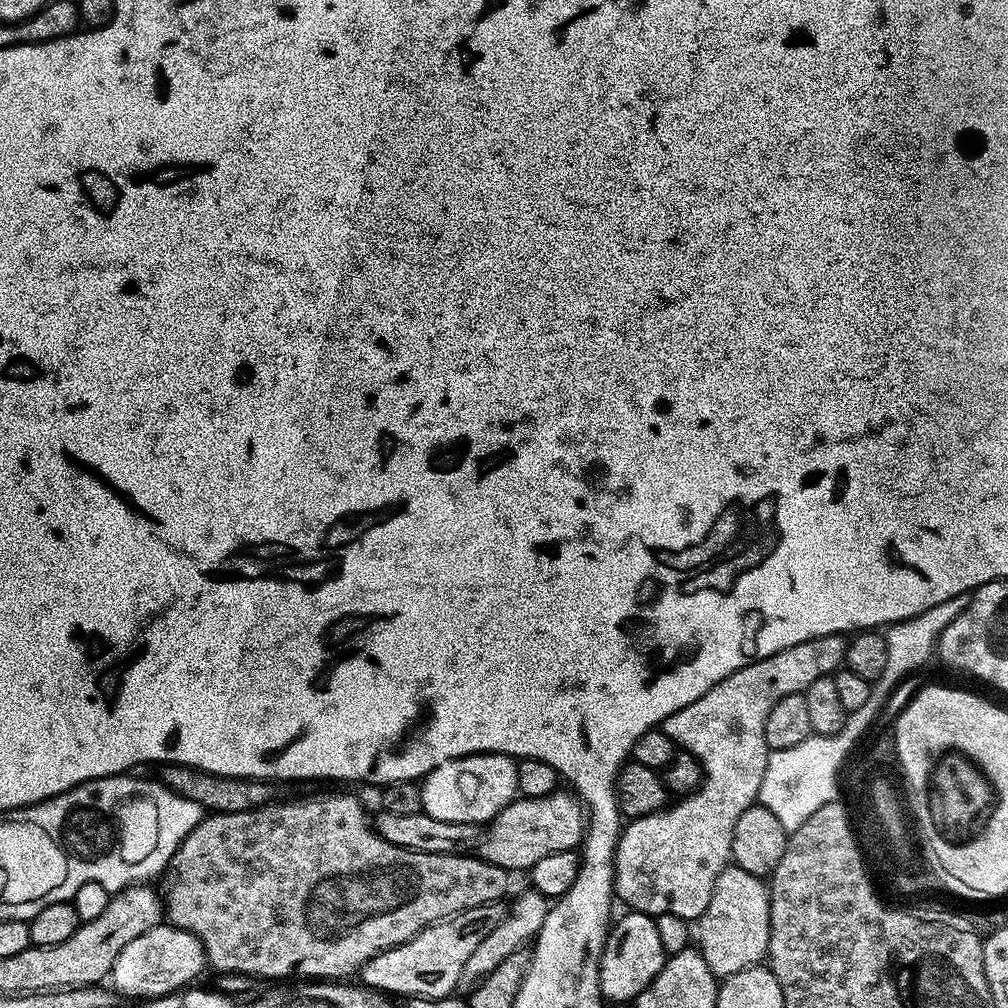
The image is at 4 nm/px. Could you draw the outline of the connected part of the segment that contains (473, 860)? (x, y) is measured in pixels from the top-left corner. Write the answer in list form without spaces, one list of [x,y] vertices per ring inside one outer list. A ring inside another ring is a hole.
[[[324,792],[321,796],[304,796],[301,800],[277,799],[271,804],[263,804],[241,812],[213,812],[205,815],[188,837],[176,847],[172,863],[167,869],[168,896],[163,897],[162,903],[166,913],[167,923],[174,928],[181,928],[195,934],[204,943],[204,954],[209,965],[217,968],[217,973],[240,973],[253,978],[265,976],[272,982],[284,982],[287,976],[296,978],[348,978],[351,974],[359,973],[367,960],[372,959],[387,948],[397,948],[412,936],[419,934],[423,928],[429,928],[449,916],[456,916],[471,908],[483,904],[495,904],[503,901],[508,892],[509,869],[491,864],[489,860],[480,859],[479,855],[468,854],[426,854],[411,852],[408,848],[399,848],[386,838],[376,833],[370,823],[370,816],[364,813],[360,800],[356,796],[347,796],[344,792]],[[209,868],[209,876],[196,876]]]

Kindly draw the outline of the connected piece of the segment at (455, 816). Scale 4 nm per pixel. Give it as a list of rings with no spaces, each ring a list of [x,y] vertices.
[[[483,752],[473,756],[454,758],[450,762],[442,762],[431,772],[423,777],[420,789],[422,790],[422,806],[426,815],[442,822],[458,822],[475,826],[487,825],[507,804],[512,803],[518,796],[518,770],[517,761],[510,756],[504,756],[500,752]]]

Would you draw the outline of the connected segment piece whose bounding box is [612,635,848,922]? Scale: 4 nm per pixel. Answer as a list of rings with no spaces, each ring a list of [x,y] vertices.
[[[843,635],[810,638],[806,642],[798,642],[786,650],[778,650],[778,654],[770,654],[753,664],[742,666],[734,674],[722,678],[718,686],[706,690],[698,702],[690,702],[690,706],[682,706],[662,725],[663,732],[676,744],[677,749],[689,752],[703,768],[703,783],[698,789],[698,797],[704,804],[696,808],[696,824],[652,824],[656,822],[632,822],[620,833],[620,841],[616,843],[614,874],[616,890],[615,899],[620,900],[633,912],[646,912],[655,918],[662,914],[678,914],[678,918],[689,922],[699,921],[700,915],[710,906],[710,894],[714,890],[714,882],[718,882],[718,874],[729,867],[732,859],[732,839],[734,826],[738,826],[738,818],[753,804],[757,803],[762,786],[762,774],[766,774],[769,747],[766,742],[766,718],[770,718],[770,710],[778,706],[782,698],[799,692],[803,694],[810,682],[818,682],[818,678],[832,676],[844,663],[844,651],[848,648],[848,640]]]

